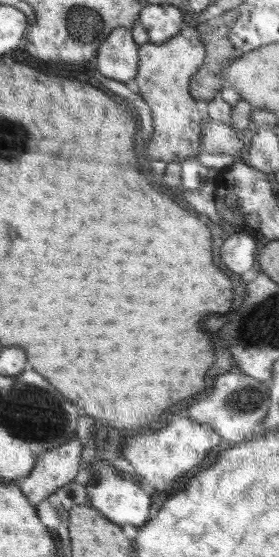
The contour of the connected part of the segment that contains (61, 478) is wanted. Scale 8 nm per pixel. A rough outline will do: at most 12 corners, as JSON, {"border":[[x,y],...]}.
{"border":[[78,438],[43,453],[19,480],[33,506],[80,478]]}

